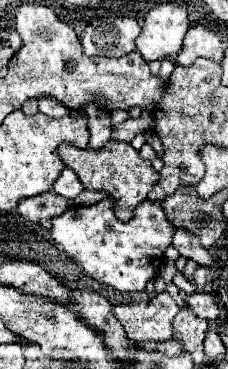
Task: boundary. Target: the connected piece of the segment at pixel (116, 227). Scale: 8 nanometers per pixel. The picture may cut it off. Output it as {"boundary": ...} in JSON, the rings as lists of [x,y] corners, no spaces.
{"boundary":[[[103,198],[93,206],[73,206],[69,212],[53,218],[53,240],[83,266],[83,270],[121,292],[145,290],[145,284],[153,280],[159,272],[165,250],[171,246],[171,238],[175,234],[173,224],[169,224],[161,202],[141,202],[135,208],[135,216],[129,222],[121,222],[115,216],[115,200]]]}

